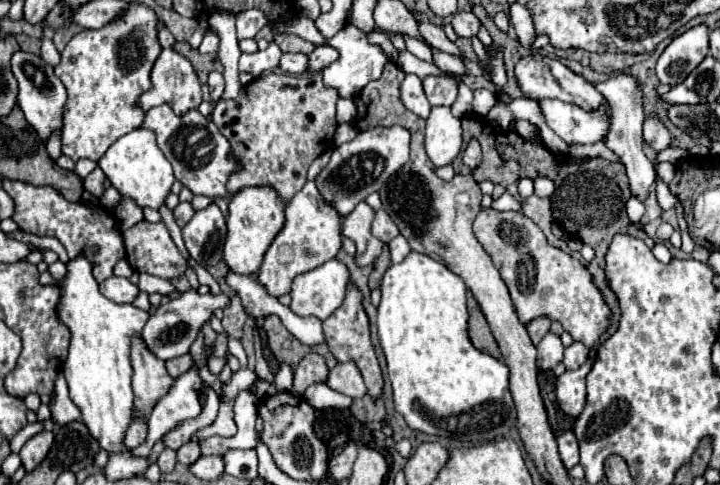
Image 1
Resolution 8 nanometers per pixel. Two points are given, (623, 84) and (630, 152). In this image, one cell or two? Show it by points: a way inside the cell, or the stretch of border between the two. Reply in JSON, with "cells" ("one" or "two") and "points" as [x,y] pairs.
{"cells":"one","points":[[631,117]]}

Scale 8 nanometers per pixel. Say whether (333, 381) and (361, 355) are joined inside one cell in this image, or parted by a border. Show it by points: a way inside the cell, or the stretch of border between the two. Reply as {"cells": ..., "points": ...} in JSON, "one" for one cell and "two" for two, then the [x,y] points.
{"cells":"two","points":[[339,362],[353,361],[360,368],[362,377],[364,378],[367,387],[367,394]]}

